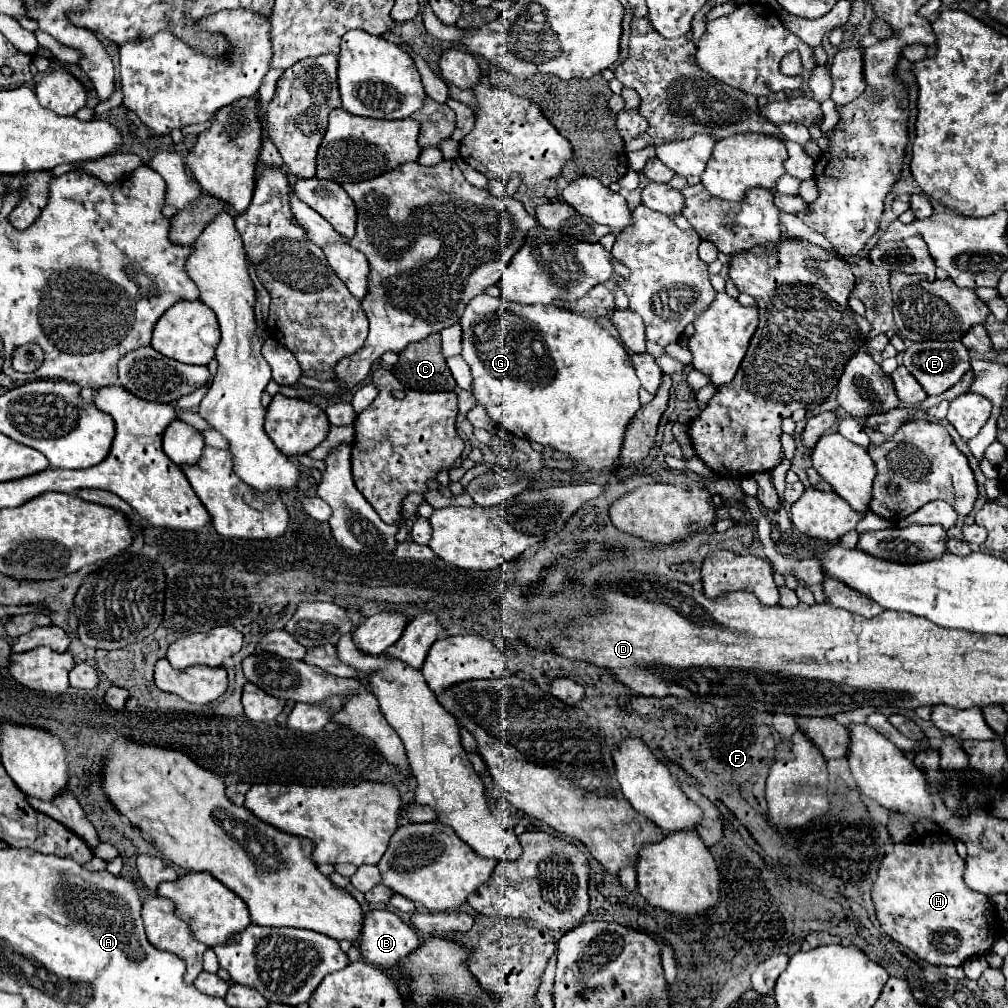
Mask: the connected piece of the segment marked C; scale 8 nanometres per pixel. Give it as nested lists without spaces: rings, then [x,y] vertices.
[[[430,334],[422,342],[414,342],[400,352],[392,374],[410,390],[446,392],[454,390],[456,382],[446,366],[440,350],[440,334]]]

